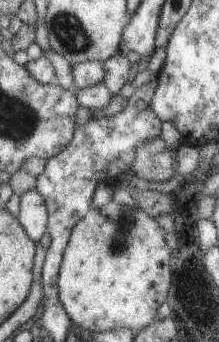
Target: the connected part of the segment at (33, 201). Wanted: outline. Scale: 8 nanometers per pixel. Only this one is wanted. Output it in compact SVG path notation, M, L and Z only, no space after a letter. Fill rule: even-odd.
M36 188L20 196L17 219L30 239L39 243L48 229L48 213L46 203Z

